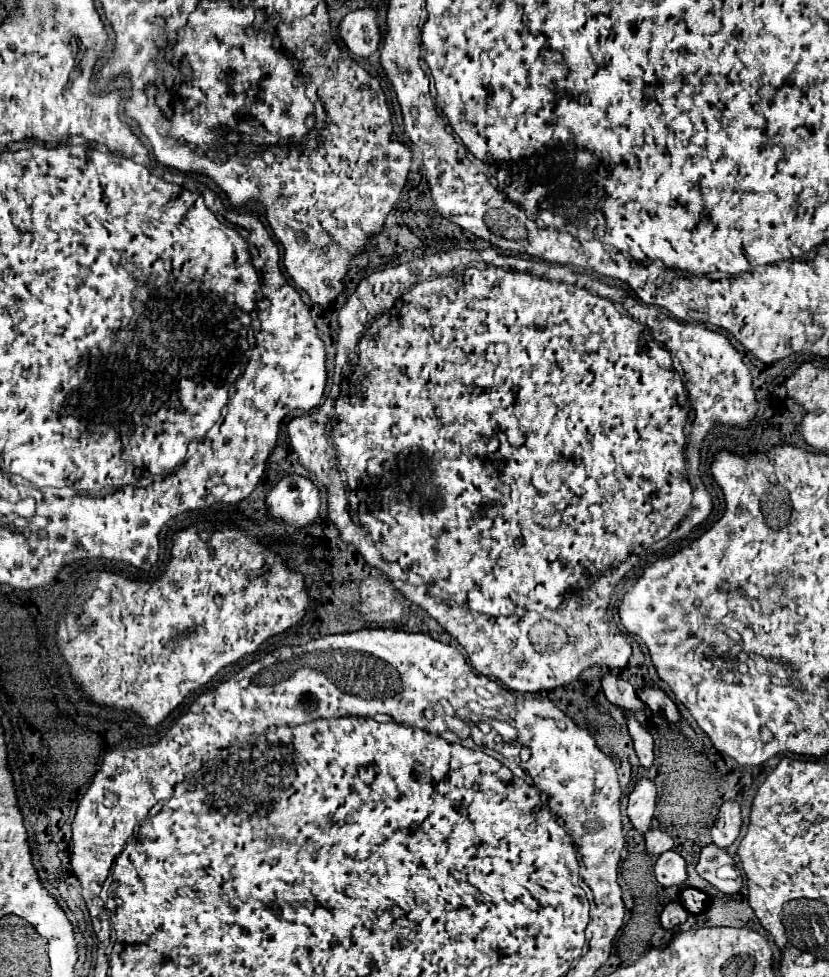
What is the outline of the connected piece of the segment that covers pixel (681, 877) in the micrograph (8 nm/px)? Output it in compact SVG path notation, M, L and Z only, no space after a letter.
M665 851L659 855L655 863L655 877L663 887L685 887L687 883L687 869L685 869L685 859L677 851Z

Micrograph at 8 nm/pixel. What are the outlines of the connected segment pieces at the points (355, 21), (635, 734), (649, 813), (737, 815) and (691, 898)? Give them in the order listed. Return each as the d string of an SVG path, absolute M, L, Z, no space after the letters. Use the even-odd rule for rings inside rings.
M365 7L349 13L339 25L341 39L351 53L359 57L369 57L379 49L381 31L377 25L377 11Z
M627 717L627 729L629 729L629 735L633 739L633 745L635 745L635 751L641 759L641 765L645 769L649 769L653 765L653 737L649 735L649 731L635 719L635 717Z
M641 779L629 793L629 819L639 833L645 833L651 827L655 809L655 783L651 779Z
M725 801L719 809L719 815L717 815L717 821L711 829L711 837L713 837L713 843L719 845L719 847L729 847L737 837L739 837L739 831L741 831L741 807L737 801Z
M685 887L685 889L681 889L681 893L679 893L679 901L683 903L683 907L689 911L689 913L701 913L701 911L705 911L707 907L709 907L709 895L705 895L703 891L699 891L699 889L695 889L695 887Z

